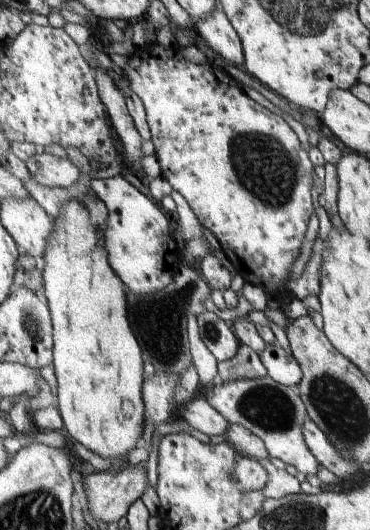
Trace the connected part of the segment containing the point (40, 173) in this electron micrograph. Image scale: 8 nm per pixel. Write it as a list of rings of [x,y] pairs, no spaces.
[[[37,151],[25,162],[28,171],[37,183],[48,187],[70,187],[77,182],[79,169],[68,159]]]

